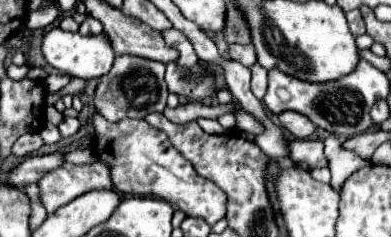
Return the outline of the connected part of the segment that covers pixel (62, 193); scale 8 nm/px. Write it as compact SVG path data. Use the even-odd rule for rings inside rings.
M100 161L90 165L64 163L64 167L44 175L38 187L46 211L56 211L58 207L88 191L112 189L112 179L108 167Z

